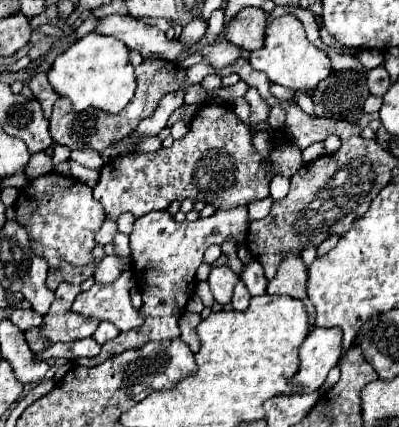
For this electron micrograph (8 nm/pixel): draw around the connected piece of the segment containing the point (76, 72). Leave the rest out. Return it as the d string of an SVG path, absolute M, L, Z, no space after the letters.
M89 33L75 41L55 59L47 77L61 97L69 97L73 101L75 111L93 107L105 113L119 113L135 93L135 75L129 61L129 49L119 39L99 33Z

